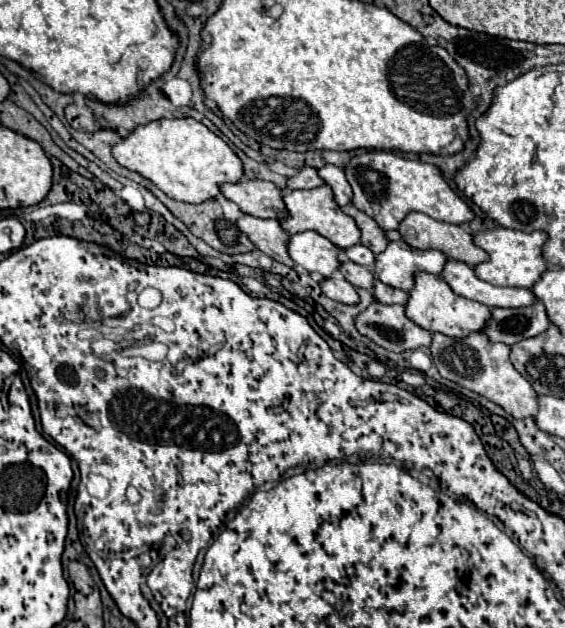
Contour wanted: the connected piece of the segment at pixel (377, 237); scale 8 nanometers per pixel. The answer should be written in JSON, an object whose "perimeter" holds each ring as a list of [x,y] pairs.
{"perimeter":[[[347,204],[347,206],[343,206],[341,210],[343,210],[345,214],[349,214],[349,216],[355,218],[357,226],[361,228],[361,244],[363,244],[363,246],[371,248],[375,254],[379,254],[379,252],[383,252],[383,250],[387,248],[389,240],[387,240],[387,236],[385,236],[385,230],[381,230],[371,216],[363,214],[363,212],[357,210],[353,204]]]}

